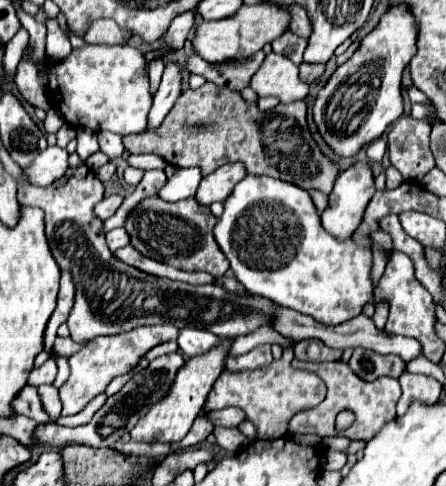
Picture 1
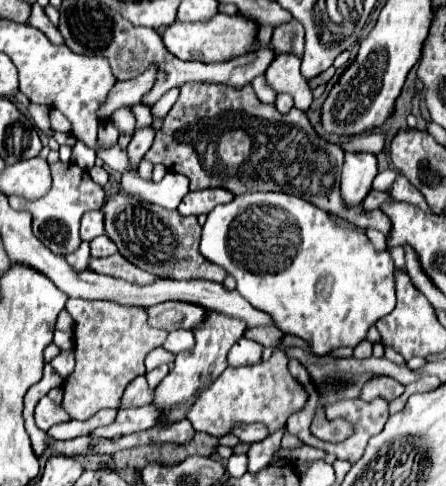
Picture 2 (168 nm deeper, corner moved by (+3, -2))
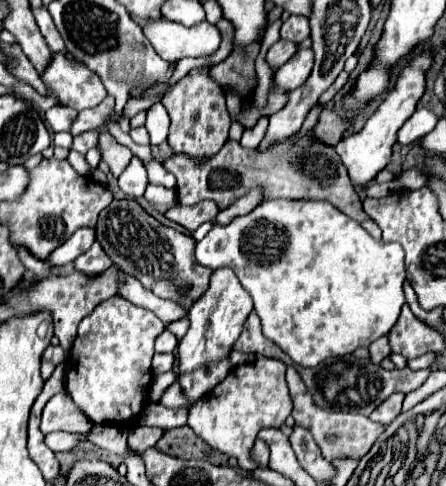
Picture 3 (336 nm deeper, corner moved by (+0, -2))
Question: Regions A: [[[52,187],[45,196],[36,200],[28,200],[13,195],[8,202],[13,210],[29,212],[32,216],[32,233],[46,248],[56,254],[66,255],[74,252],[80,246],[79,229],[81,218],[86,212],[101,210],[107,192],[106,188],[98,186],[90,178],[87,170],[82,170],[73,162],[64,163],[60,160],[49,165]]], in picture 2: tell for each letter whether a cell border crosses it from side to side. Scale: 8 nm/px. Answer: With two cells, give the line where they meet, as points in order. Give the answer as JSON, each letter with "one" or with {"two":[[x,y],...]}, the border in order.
{"A":"one"}

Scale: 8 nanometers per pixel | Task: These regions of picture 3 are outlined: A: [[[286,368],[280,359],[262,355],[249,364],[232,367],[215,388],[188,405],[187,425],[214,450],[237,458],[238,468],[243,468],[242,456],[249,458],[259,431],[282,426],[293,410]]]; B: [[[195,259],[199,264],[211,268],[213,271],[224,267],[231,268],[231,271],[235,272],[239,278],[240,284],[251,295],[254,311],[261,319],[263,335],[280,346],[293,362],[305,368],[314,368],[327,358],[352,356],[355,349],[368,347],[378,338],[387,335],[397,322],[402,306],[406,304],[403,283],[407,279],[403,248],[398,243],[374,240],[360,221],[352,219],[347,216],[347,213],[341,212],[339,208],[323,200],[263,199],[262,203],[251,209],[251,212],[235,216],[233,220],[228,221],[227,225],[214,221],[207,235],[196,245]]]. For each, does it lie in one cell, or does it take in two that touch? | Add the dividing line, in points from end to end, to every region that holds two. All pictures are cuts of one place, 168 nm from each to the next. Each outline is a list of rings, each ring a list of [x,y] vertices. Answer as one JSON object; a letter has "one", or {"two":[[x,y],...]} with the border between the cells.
{"A":"one","B":"one"}

